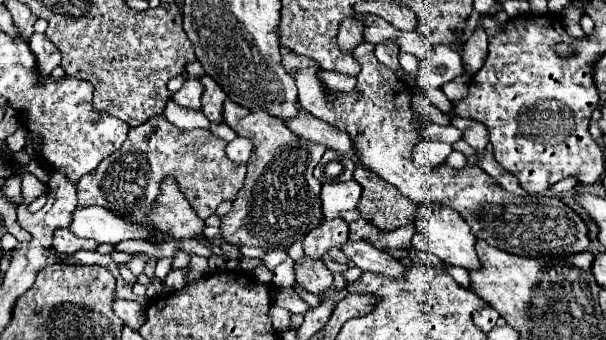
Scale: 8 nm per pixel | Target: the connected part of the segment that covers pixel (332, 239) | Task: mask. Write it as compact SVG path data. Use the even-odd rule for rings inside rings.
M335 218L333 222L325 222L325 224L317 226L315 230L311 230L303 238L305 254L309 254L311 258L321 260L321 256L329 248L339 248L341 242L347 240L347 234L349 234L349 228L341 218Z

